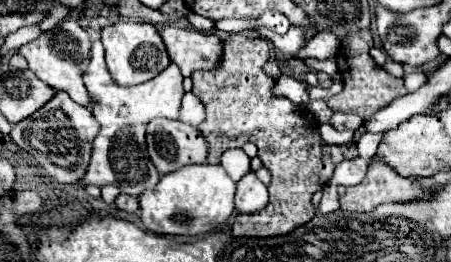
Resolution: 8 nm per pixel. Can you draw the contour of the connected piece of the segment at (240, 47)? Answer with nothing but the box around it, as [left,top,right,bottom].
[191,35,357,237]

